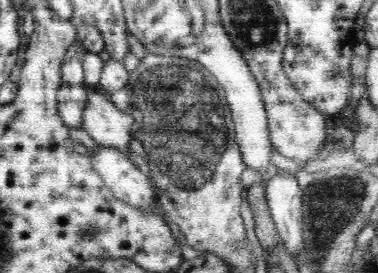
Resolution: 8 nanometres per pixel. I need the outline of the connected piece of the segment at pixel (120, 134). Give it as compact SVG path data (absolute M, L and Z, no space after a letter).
M90 92L86 97L84 110L81 112L81 128L84 129L90 138L98 145L107 145L126 149L129 153L128 143L131 138L131 127L134 123L134 117L118 110L117 104L111 96L105 96L100 92Z

